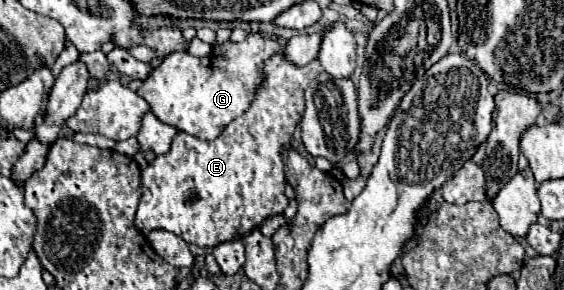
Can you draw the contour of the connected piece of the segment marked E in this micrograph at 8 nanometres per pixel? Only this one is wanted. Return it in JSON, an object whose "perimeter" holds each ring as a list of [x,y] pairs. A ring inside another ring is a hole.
{"perimeter":[[[281,52],[273,54],[265,66],[263,76],[267,80],[257,88],[249,110],[235,118],[215,140],[201,142],[185,132],[177,132],[171,142],[171,150],[167,154],[157,156],[143,172],[141,172],[141,202],[135,214],[135,228],[145,236],[151,230],[169,230],[177,236],[185,238],[189,244],[199,248],[213,248],[221,242],[237,240],[253,232],[273,214],[281,214],[287,208],[285,196],[285,172],[281,162],[281,150],[291,142],[291,134],[303,116],[305,100],[303,92],[313,78],[323,72],[319,60],[309,62],[303,68],[289,64]]]}

